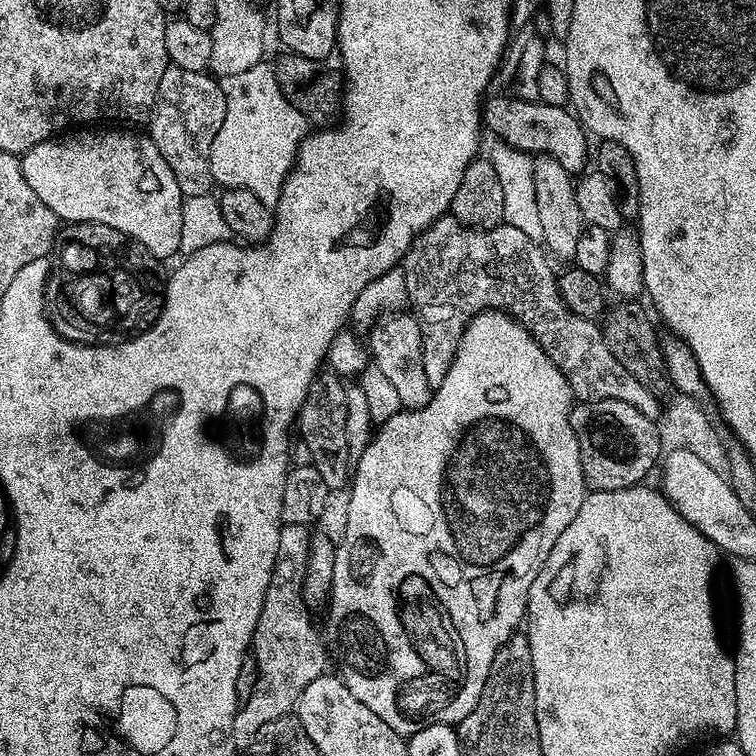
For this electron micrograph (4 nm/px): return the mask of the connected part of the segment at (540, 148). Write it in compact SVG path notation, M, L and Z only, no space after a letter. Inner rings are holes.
M515 96L489 97L482 106L481 119L485 129L498 135L496 137L503 143L529 154L552 156L573 176L579 175L586 168L586 158L590 156L587 131L579 117L563 105L546 104L541 100L520 100Z

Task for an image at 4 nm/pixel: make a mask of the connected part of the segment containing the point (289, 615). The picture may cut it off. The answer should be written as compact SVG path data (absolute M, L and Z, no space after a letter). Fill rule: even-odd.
M285 524L278 534L278 554L274 558L274 570L272 571L272 581L266 590L266 598L262 606L262 614L258 618L258 626L252 635L251 655L256 657L256 681L254 682L254 694L243 701L236 709L236 717L232 723L231 739L240 740L243 736L251 737L268 720L273 720L285 715L290 706L295 705L296 700L314 682L314 678L325 675L324 652L326 656L326 644L322 639L322 632L316 629L316 624L312 621L313 613L303 600L304 575L307 572L308 551L311 546L313 533L309 525Z

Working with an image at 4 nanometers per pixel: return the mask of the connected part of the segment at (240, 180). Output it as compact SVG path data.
M261 62L242 70L242 74L223 77L220 89L226 98L226 118L222 118L214 146L210 146L213 181L221 189L250 190L262 202L275 206L284 180L296 163L296 151L309 135L310 121L282 94L271 63Z

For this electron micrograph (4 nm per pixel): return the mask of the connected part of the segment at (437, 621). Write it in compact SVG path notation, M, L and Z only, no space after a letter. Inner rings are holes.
M485 310L475 316L467 328L460 345L456 347L456 356L452 359L450 370L441 384L435 385L432 398L420 409L401 410L375 429L372 440L365 448L360 460L355 461L354 475L350 480L352 493L348 496L348 513L344 516L342 535L348 541L376 540L376 548L380 548L380 560L376 560L376 576L368 580L368 584L351 584L345 577L336 574L333 578L330 603L327 605L328 632L326 628L326 644L336 655L338 675L344 685L362 702L362 706L370 706L390 730L399 736L410 737L418 730L431 724L459 725L478 706L478 698L482 698L482 686L486 686L486 678L490 674L490 662L494 662L494 654L511 637L517 635L519 626L528 611L528 595L530 586L534 586L534 578L538 578L538 570L542 570L542 562L550 558L550 550L554 550L554 542L562 535L562 530L570 526L574 514L578 514L578 506L582 506L586 495L586 485L582 474L580 447L572 425L572 409L574 397L570 382L554 366L554 362L538 346L538 342L525 328L513 320L506 312Z

